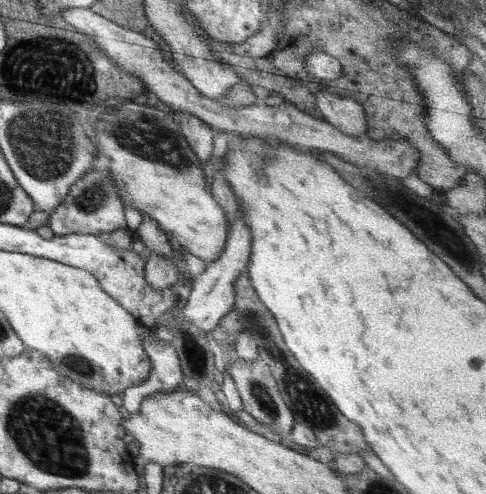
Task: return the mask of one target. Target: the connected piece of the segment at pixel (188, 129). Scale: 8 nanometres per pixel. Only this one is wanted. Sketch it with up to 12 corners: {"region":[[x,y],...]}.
{"region":[[177,110],[187,144],[204,167],[212,155],[211,125]]}

